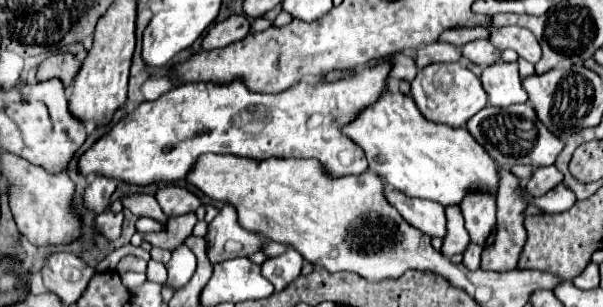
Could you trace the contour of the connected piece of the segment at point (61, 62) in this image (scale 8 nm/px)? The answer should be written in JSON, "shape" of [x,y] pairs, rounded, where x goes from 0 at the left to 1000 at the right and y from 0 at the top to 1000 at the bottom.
{"shape":[[[100,173],[100,179],[86,179],[80,192],[73,192],[63,218],[60,238],[60,264],[80,264],[80,257],[100,257],[106,290],[113,296],[126,238],[129,238],[133,212],[126,205],[126,192],[116,173]]]}

